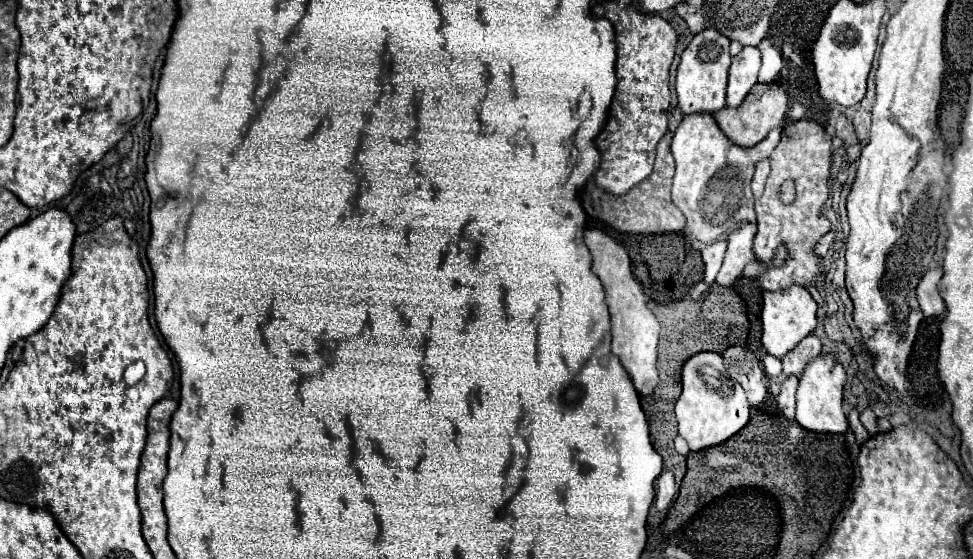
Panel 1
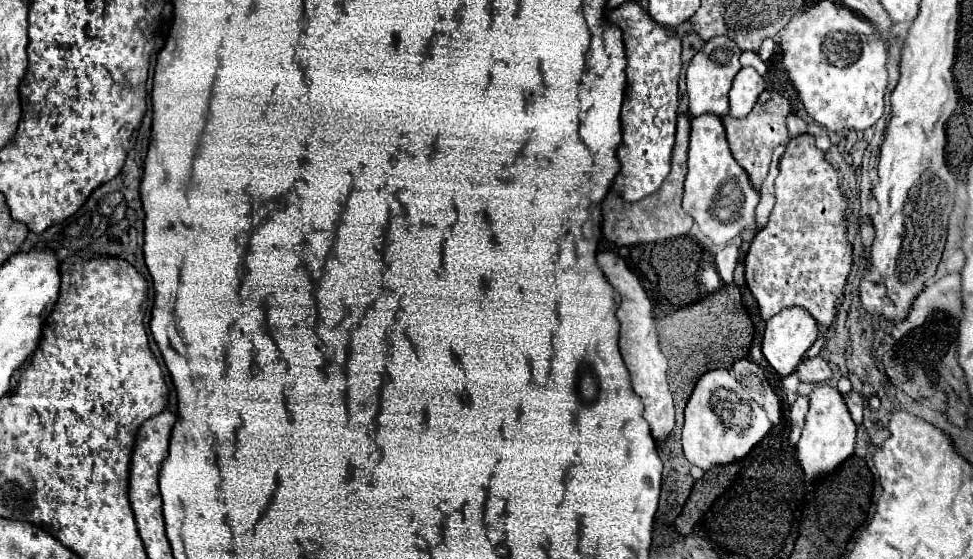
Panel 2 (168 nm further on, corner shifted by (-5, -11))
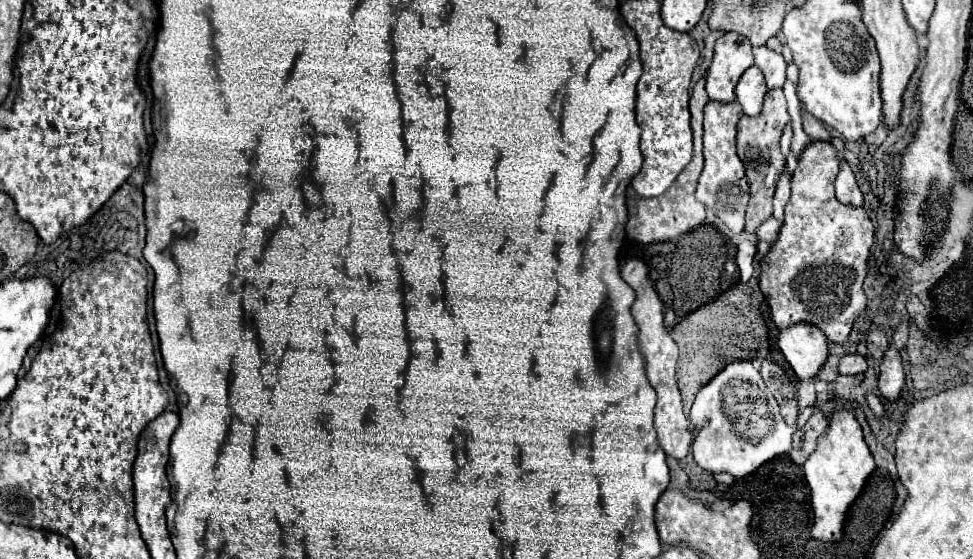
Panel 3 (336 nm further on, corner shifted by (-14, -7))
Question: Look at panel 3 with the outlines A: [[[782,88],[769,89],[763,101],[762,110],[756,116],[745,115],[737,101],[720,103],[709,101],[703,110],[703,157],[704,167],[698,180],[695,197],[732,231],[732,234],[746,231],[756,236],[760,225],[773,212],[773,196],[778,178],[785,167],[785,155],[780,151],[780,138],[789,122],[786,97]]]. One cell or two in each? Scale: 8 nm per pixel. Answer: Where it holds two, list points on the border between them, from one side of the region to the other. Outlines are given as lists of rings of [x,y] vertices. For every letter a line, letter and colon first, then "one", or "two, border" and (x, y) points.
A: two, border (742, 113), (736, 124), (736, 153), (743, 165), (750, 193), (744, 216), (745, 230)

